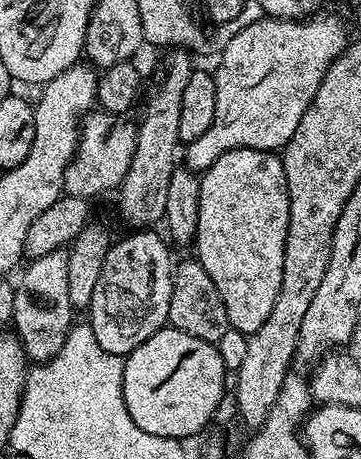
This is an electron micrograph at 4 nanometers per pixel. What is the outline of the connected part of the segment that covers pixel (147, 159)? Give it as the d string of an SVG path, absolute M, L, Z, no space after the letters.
M185 50L171 51L170 57L166 60L166 73L162 81L154 88L150 97L147 95L146 109L142 112L142 124L137 125L138 137L136 138L136 150L132 156L132 166L128 166L128 174L124 174L122 187L117 189L118 208L122 216L134 230L142 230L147 226L154 226L154 223L161 221L165 214L164 205L167 204L168 182L171 181L172 172L176 167L176 161L180 156L180 141L178 131L180 130L180 98L184 98L184 86L188 86L188 78L195 72L195 65L190 65L191 53Z

